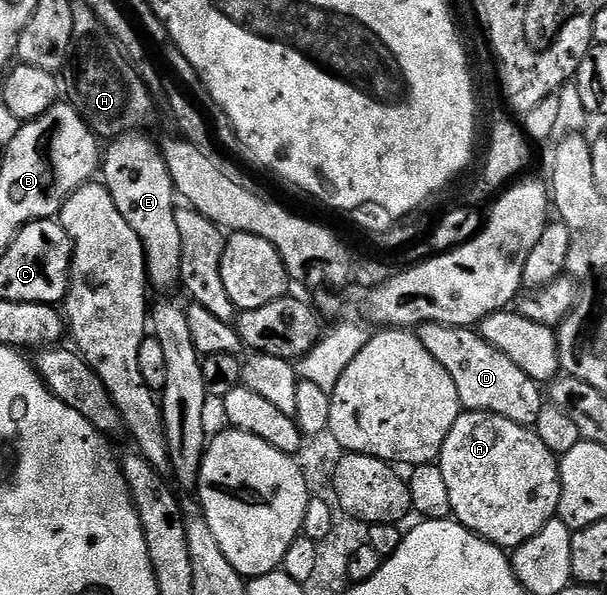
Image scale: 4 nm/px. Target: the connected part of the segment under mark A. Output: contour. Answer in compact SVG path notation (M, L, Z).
M462 411L443 442L435 467L441 471L443 486L447 488L446 505L452 519L502 550L515 549L537 536L539 530L543 530L545 523L554 515L559 487L558 465L541 445L541 441L524 424L504 420L502 416L493 416L490 412Z

